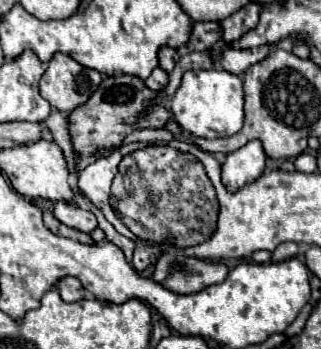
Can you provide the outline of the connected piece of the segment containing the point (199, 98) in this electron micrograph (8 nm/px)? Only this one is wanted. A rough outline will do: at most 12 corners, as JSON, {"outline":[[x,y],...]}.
{"outline":[[186,71],[174,121],[194,137],[242,129],[242,79]]}

